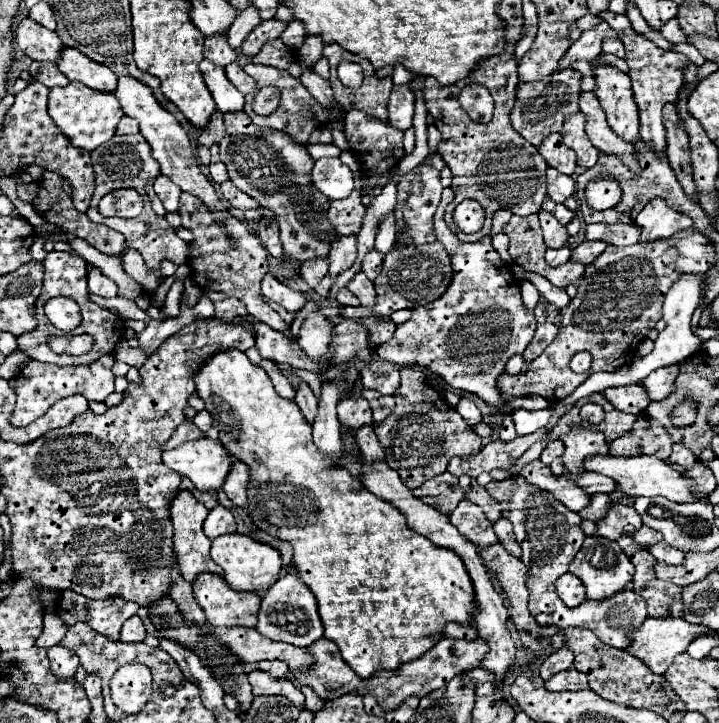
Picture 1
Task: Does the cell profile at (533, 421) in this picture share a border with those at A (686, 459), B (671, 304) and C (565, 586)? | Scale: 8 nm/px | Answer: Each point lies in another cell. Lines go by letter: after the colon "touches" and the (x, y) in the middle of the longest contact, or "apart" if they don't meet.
A: apart
B: touches (550, 418)
C: apart

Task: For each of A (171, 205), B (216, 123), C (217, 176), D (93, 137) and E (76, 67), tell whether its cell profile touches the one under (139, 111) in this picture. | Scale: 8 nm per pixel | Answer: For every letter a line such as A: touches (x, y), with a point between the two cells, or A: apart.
A: touches (172, 181)
B: touches (197, 156)
C: touches (209, 179)
D: touches (119, 103)
E: touches (115, 84)

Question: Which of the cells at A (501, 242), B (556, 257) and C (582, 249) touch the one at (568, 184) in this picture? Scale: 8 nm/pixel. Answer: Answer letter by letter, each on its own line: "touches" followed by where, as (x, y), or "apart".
A: apart
B: apart
C: apart

